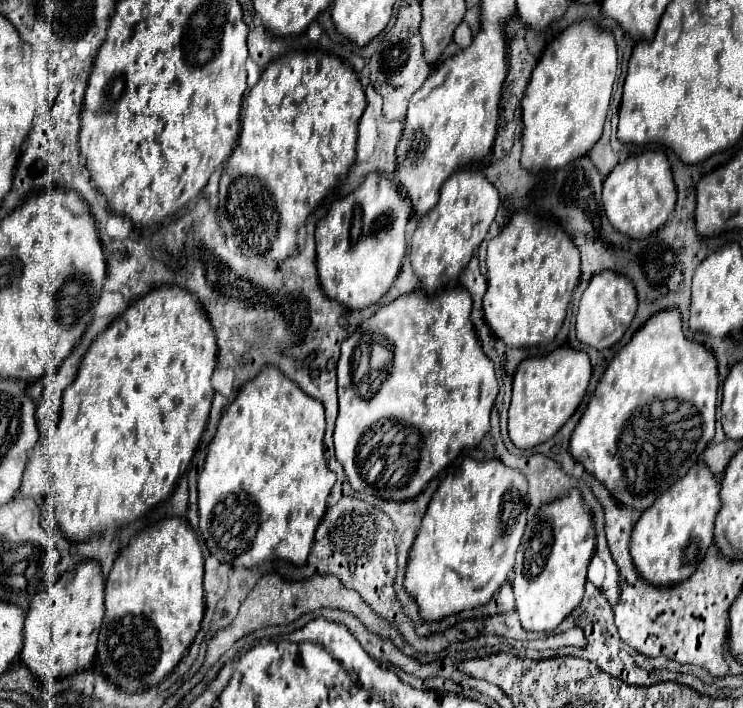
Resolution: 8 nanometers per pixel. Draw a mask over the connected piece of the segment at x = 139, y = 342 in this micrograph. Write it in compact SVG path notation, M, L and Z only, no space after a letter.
M160 285L154 287L150 293L144 297L136 299L126 307L126 311L116 317L108 329L104 329L90 345L86 351L78 375L74 383L64 391L62 395L62 413L60 413L60 425L54 435L54 447L50 453L50 471L52 471L52 489L54 489L54 501L56 501L56 521L66 537L72 541L86 541L86 537L100 533L108 527L122 527L138 519L142 513L157 506L159 503L168 499L174 485L178 479L184 475L188 469L192 455L200 443L200 437L206 429L214 389L212 389L212 371L216 367L216 335L212 331L212 325L206 317L206 311L202 309L200 301L188 293L186 289L178 285Z

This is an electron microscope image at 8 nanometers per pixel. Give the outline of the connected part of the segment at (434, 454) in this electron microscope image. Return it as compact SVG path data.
M448 287L434 295L412 291L376 311L370 319L372 329L392 343L394 359L388 381L380 385L372 399L362 399L354 389L352 355L340 355L336 367L340 411L334 425L334 447L336 459L342 463L354 491L360 491L354 463L356 447L362 433L376 423L402 419L422 431L422 463L418 463L418 475L414 475L406 487L396 489L396 501L414 499L464 447L478 445L488 433L498 383L494 363L482 353L470 311L472 299L464 287Z

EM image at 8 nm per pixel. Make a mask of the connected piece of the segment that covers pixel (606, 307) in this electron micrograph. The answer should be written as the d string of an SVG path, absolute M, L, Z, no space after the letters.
M602 271L590 279L588 289L584 291L578 313L576 313L576 337L580 343L594 349L606 349L622 339L624 331L630 327L636 313L636 287L626 275L614 271Z

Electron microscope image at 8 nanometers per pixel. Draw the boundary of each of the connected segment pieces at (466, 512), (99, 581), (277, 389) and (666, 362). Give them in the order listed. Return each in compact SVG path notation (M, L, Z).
M466 457L458 473L448 475L428 505L418 537L408 559L408 573L404 587L420 605L424 621L436 621L464 609L480 607L492 599L500 585L508 579L514 567L514 555L526 527L526 479L518 469L506 467L498 459L470 459Z
M82 561L68 569L50 589L36 595L24 623L22 661L44 683L90 667L96 655L96 641L104 617L104 575L96 561Z
M276 365L262 367L252 381L240 387L236 399L222 415L198 477L200 533L208 551L220 563L234 567L252 567L268 559L286 559L294 565L304 565L334 483L336 475L328 469L324 457L322 403L306 395Z
M672 307L658 311L610 361L582 419L572 433L570 453L578 463L584 465L588 473L610 487L614 499L626 503L626 507L644 511L662 491L686 475L686 471L706 449L708 441L714 437L716 391L718 363L712 351L702 343L684 337L678 309Z

